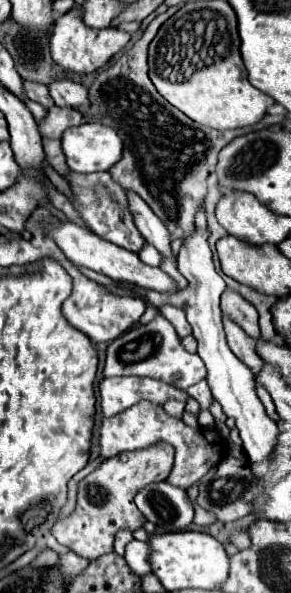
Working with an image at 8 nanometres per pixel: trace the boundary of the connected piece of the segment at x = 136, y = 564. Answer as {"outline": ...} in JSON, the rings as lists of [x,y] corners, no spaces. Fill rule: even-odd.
{"outline":[[[131,541],[125,547],[125,561],[135,575],[145,575],[145,573],[151,571],[149,563],[147,563],[147,555],[149,555],[149,545],[147,543]]]}

